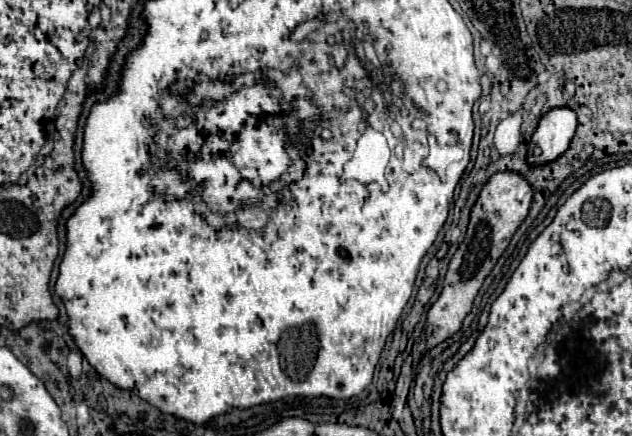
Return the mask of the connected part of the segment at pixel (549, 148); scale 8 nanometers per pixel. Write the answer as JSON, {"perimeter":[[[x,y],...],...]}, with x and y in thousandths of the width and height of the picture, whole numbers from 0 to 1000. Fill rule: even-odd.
{"perimeter":[[[881,243],[862,257],[837,321],[837,353],[834,362],[843,376],[862,376],[884,362],[897,339],[913,294],[913,266],[897,243]],[[843,344],[856,344],[853,358]]]}

